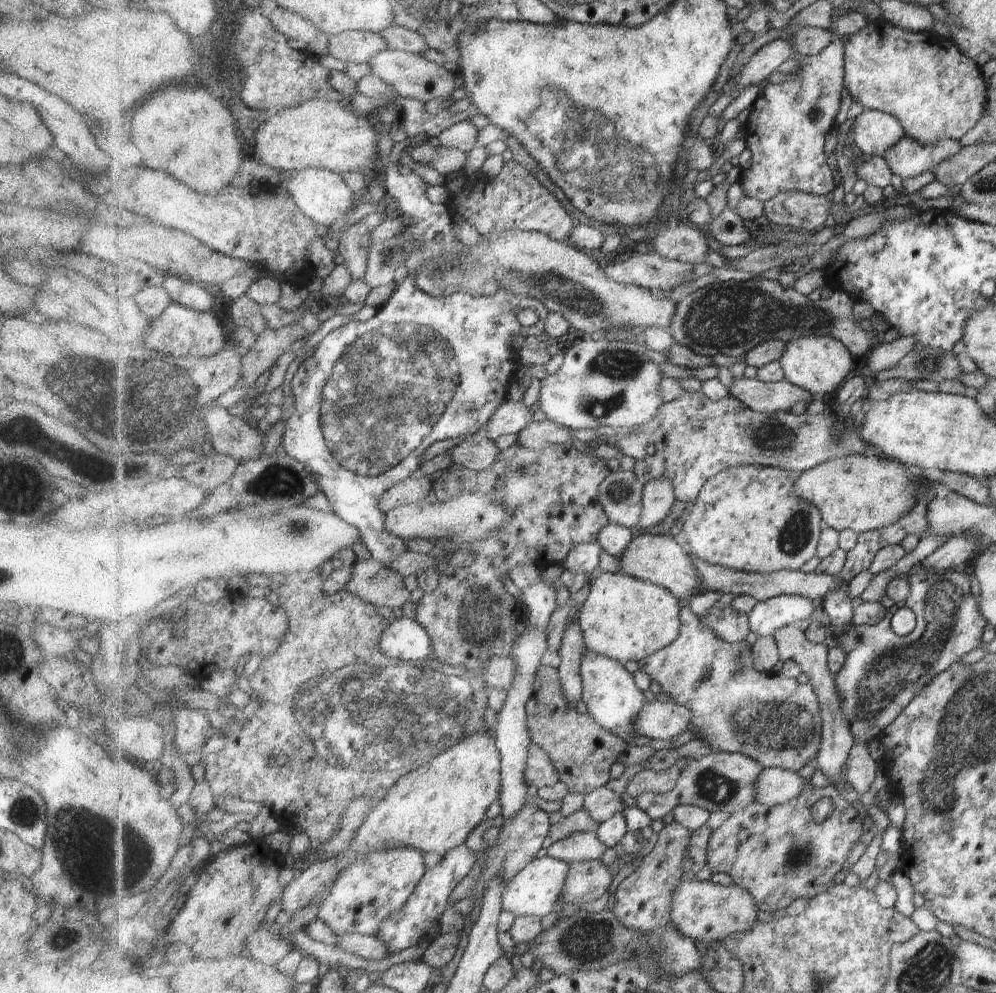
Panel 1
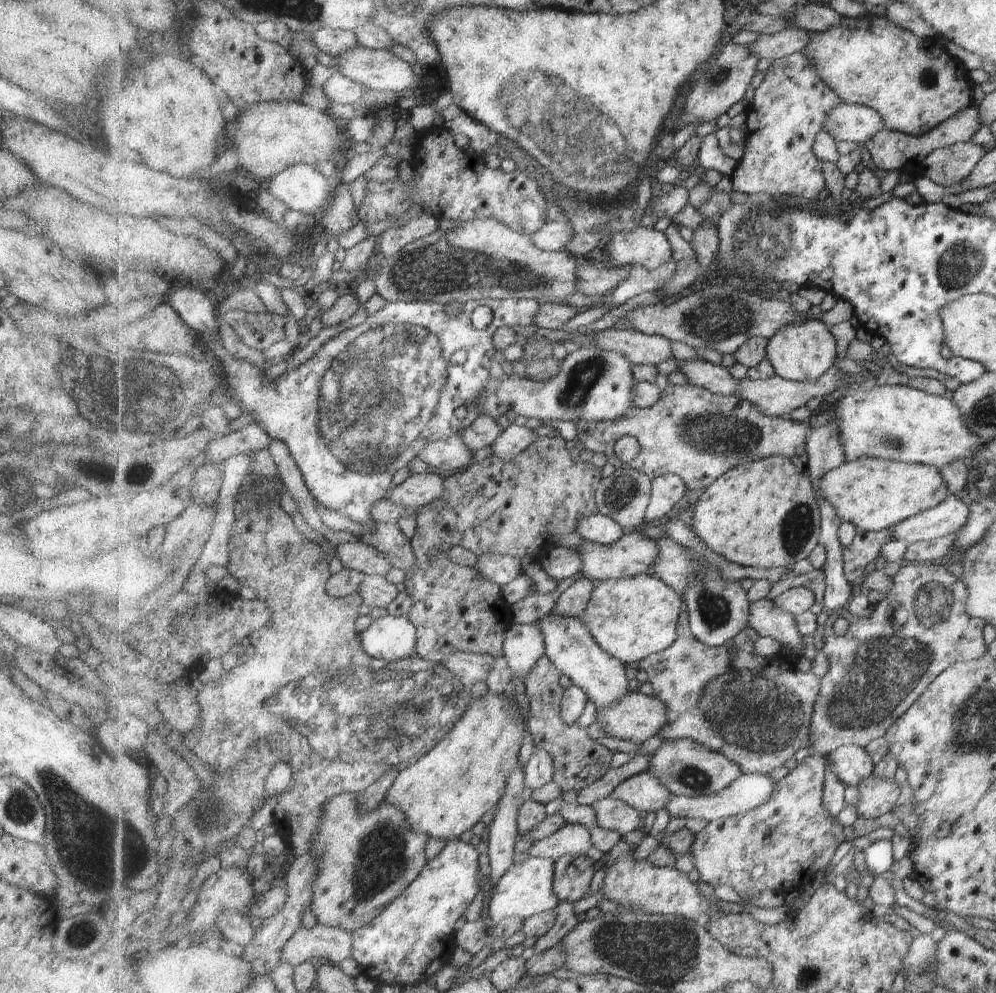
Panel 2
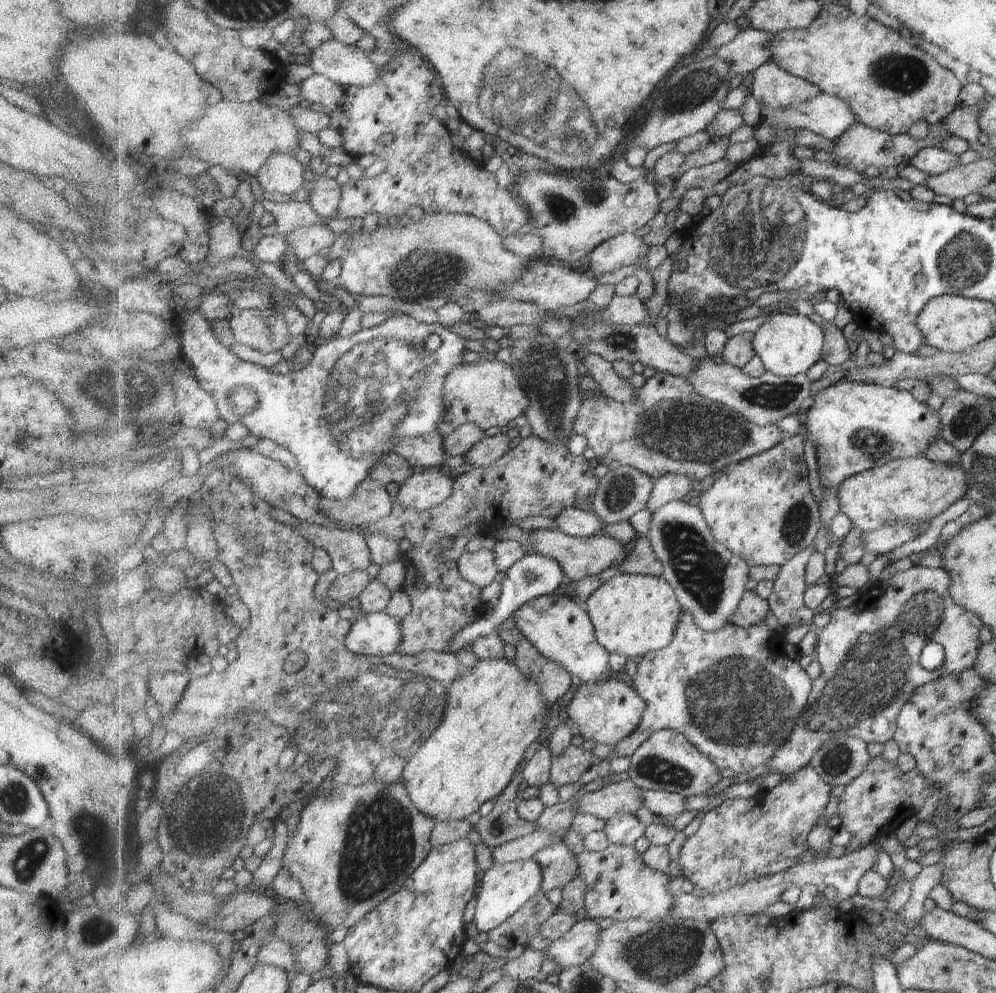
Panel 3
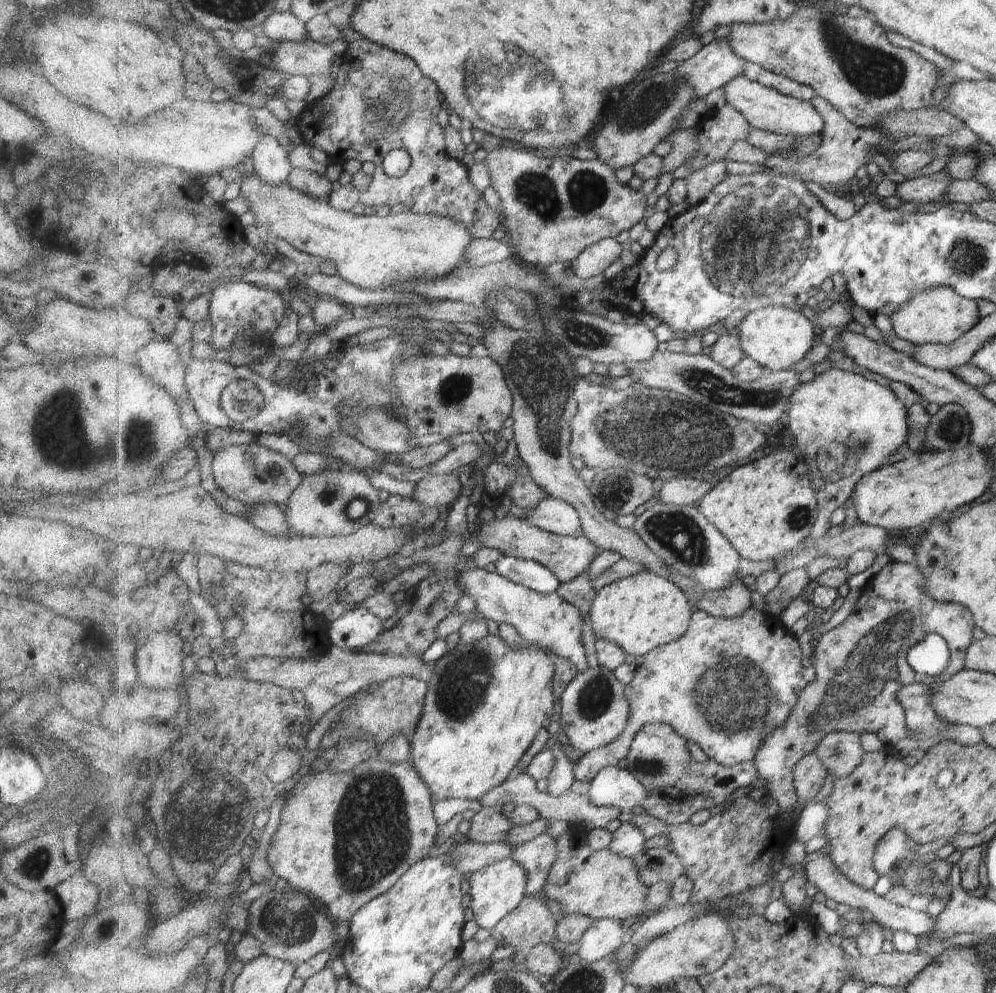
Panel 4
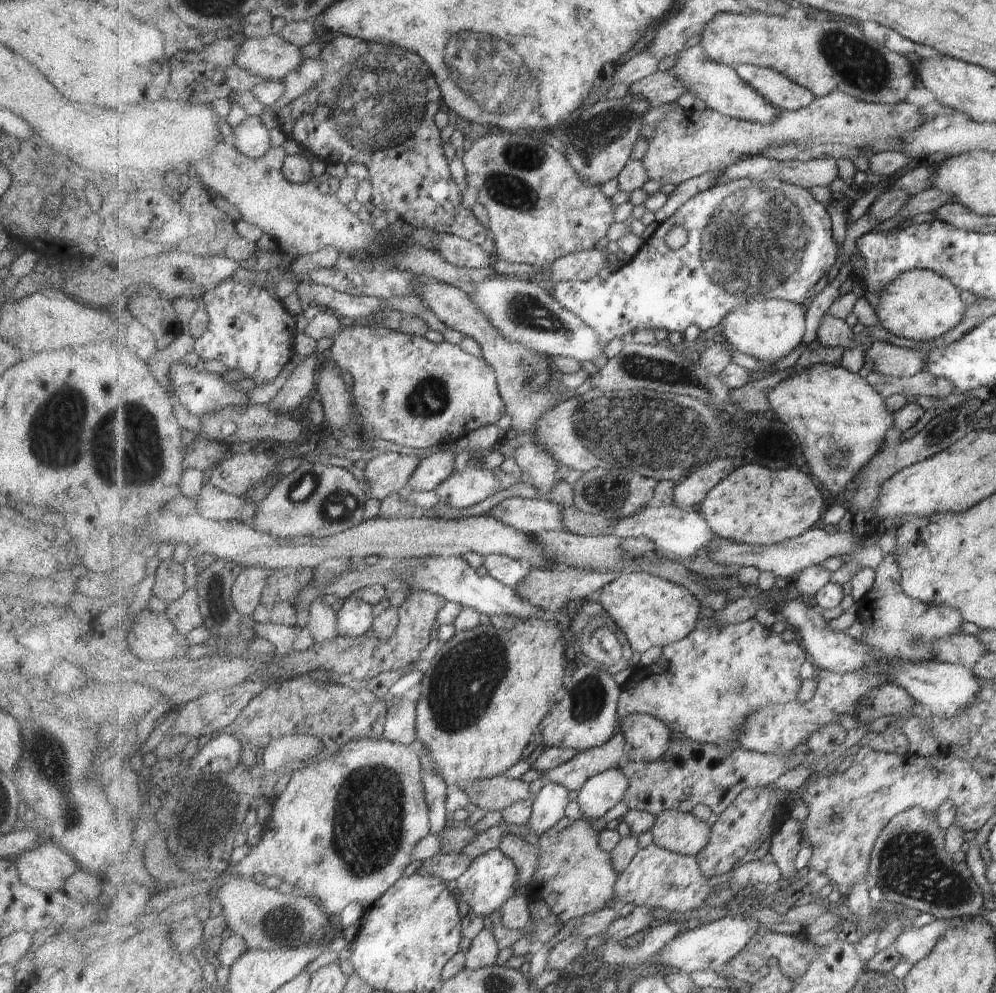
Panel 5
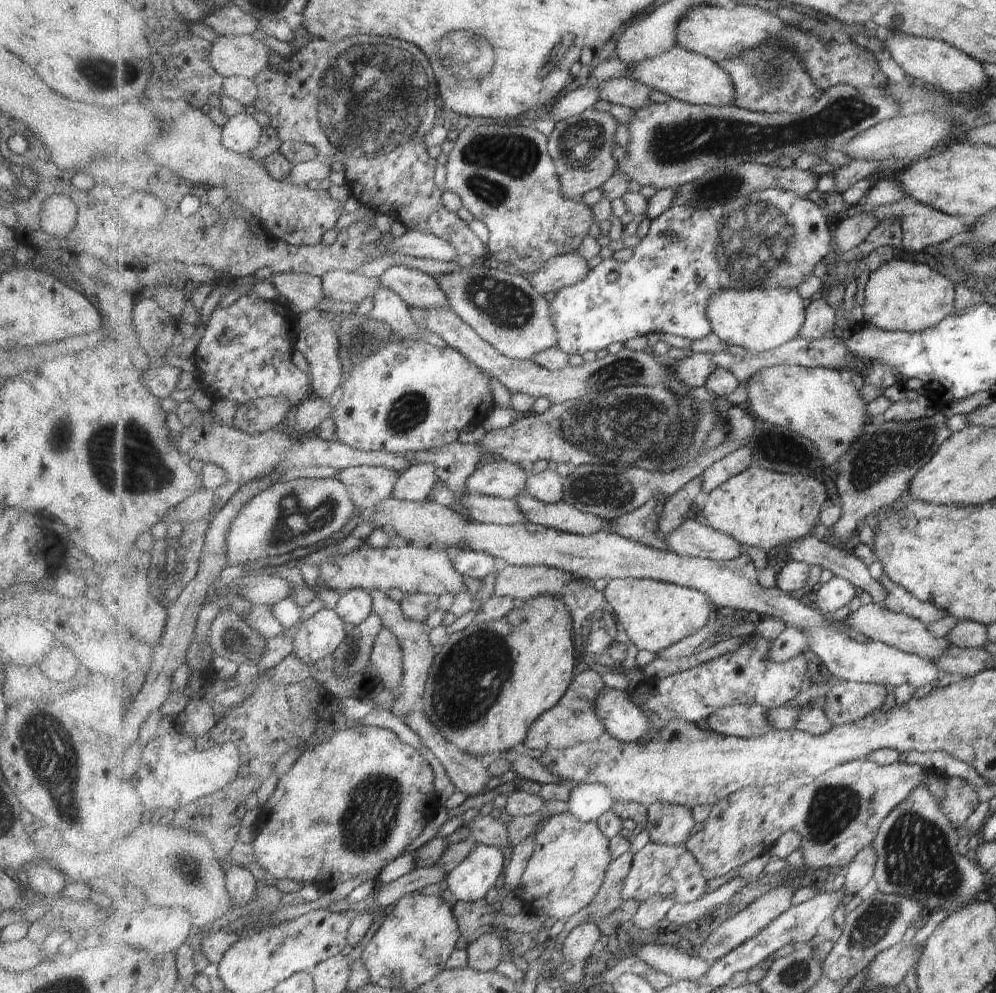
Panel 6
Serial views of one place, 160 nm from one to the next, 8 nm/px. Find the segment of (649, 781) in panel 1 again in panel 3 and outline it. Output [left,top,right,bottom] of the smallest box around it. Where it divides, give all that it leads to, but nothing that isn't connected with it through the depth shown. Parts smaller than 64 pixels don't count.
[575,779,645,820]

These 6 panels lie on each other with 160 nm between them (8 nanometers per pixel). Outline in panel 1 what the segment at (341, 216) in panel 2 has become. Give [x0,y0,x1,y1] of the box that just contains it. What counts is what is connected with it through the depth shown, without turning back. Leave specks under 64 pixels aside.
[336,212,386,281]

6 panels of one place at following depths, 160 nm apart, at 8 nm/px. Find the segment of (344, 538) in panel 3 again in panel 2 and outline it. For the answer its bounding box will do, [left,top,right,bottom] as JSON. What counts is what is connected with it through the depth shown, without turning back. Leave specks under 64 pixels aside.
[338,541,395,576]

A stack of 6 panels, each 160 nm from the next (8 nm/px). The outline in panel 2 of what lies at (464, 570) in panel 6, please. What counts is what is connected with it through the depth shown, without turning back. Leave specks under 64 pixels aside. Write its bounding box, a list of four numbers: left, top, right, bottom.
[540,547,583,582]

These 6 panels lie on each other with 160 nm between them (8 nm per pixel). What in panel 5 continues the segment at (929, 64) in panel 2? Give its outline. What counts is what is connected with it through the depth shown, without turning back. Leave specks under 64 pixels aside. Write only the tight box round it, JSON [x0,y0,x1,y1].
[700,12,913,104]

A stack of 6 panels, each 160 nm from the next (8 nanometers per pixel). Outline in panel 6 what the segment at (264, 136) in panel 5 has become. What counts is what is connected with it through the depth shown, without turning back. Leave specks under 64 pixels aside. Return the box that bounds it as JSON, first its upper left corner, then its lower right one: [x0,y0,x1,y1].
[223,110,264,154]

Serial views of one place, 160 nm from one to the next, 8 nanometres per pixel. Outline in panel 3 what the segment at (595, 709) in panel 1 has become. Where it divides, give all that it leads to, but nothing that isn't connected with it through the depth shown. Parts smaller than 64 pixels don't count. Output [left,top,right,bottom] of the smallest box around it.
[514,595,613,684]

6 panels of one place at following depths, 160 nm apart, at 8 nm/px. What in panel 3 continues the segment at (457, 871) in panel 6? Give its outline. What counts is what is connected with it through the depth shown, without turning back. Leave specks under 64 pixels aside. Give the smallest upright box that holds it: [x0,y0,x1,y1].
[473,859,545,933]

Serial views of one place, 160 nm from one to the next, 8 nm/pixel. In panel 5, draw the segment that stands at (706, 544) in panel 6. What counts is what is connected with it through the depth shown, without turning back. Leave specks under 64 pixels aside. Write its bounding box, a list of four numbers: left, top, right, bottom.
[710,527,861,582]

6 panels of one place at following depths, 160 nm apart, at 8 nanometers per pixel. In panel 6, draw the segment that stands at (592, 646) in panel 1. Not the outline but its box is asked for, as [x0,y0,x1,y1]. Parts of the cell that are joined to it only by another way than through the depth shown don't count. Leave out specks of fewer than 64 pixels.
[604,579,712,653]

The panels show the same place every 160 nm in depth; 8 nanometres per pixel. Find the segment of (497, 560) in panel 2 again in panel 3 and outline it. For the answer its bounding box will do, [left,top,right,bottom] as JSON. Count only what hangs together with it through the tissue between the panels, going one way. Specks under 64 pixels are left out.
[458,548,499,589]

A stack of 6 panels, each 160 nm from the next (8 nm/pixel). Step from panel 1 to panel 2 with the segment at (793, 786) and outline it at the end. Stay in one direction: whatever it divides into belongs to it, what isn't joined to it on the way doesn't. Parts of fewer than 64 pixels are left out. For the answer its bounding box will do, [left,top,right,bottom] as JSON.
[666,774,777,823]

